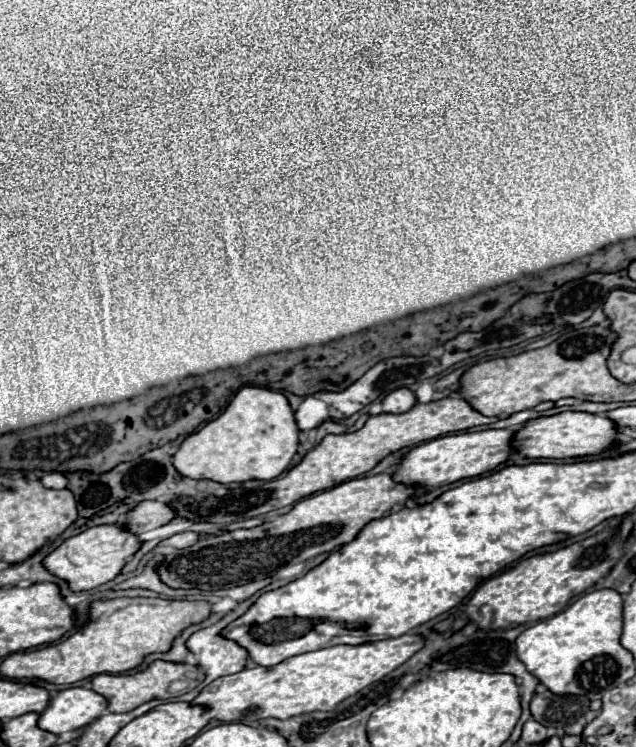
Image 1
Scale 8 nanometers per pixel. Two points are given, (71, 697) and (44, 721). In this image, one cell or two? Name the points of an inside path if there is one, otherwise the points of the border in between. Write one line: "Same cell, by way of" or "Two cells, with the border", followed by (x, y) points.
Same cell, by way of (70, 714)

